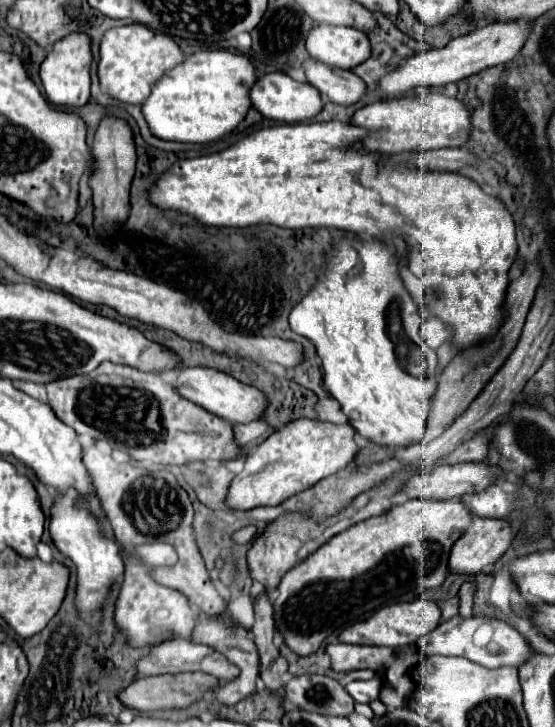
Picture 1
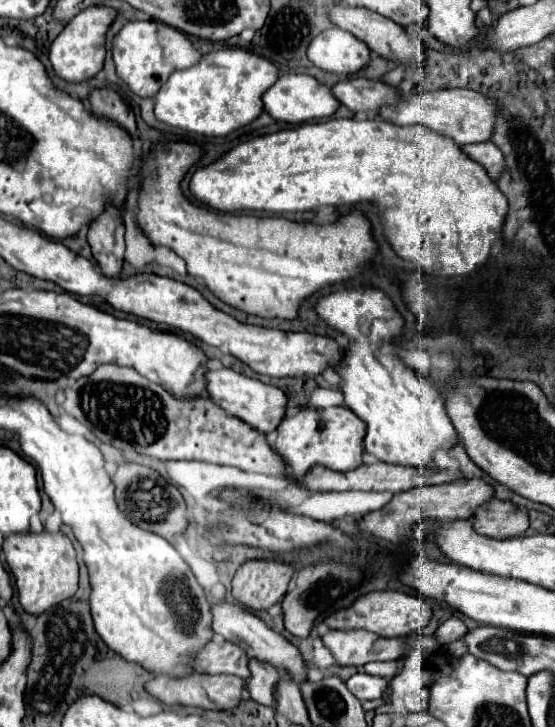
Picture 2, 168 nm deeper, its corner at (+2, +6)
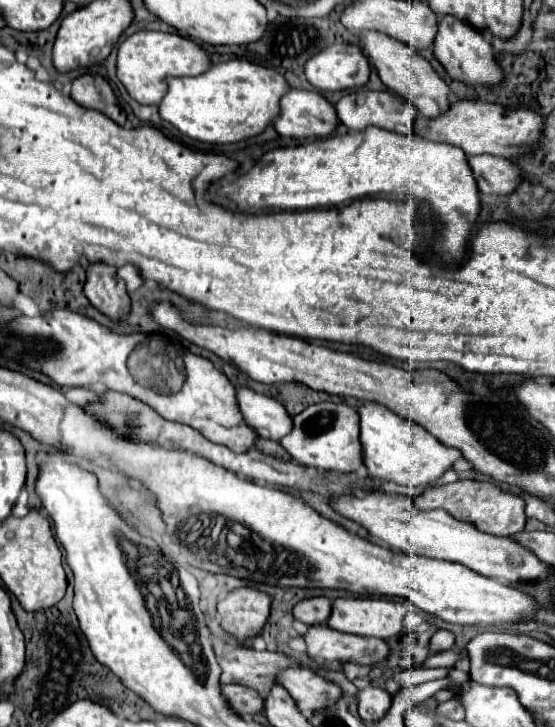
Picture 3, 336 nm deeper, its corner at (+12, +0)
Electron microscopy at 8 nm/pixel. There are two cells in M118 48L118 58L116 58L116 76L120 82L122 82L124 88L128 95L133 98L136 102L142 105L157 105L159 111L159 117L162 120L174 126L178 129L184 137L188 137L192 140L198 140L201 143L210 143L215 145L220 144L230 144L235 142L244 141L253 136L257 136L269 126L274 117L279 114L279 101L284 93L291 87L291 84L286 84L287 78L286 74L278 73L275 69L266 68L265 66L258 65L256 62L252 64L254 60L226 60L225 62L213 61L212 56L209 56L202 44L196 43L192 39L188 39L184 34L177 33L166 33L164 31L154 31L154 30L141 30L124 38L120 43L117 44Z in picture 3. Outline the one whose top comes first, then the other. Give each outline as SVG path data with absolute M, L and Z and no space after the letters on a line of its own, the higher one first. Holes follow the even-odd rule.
M141 30L117 44L116 76L128 95L142 105L158 105L164 98L168 77L199 76L209 70L213 61L202 44L184 34Z
M226 60L212 61L209 70L199 76L168 77L167 89L164 98L157 105L159 117L178 129L184 137L198 140L201 143L215 145L230 144L244 141L257 136L269 126L274 117L279 114L279 101L284 93L291 87L286 84L286 74L278 73L275 69L258 65L254 60Z

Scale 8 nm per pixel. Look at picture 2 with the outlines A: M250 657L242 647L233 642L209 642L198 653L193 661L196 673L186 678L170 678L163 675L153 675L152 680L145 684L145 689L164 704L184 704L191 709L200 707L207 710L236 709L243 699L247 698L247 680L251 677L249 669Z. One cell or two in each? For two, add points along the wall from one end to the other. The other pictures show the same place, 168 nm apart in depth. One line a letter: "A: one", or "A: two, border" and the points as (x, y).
A: two, border (196, 672), (211, 674), (230, 673), (238, 675), (246, 681)

